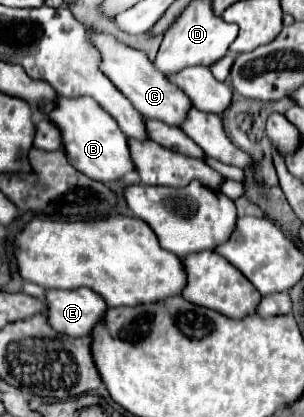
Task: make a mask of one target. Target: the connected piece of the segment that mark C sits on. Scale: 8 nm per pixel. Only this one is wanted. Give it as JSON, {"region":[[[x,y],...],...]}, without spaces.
{"region":[[[90,34],[90,40],[102,52],[102,72],[116,84],[116,88],[120,88],[120,92],[144,118],[160,120],[168,126],[180,126],[188,118],[192,100],[188,100],[188,96],[184,96],[184,92],[180,92],[180,88],[176,88],[176,84],[172,84],[162,72],[158,72],[144,52],[128,48],[106,34]]]}

